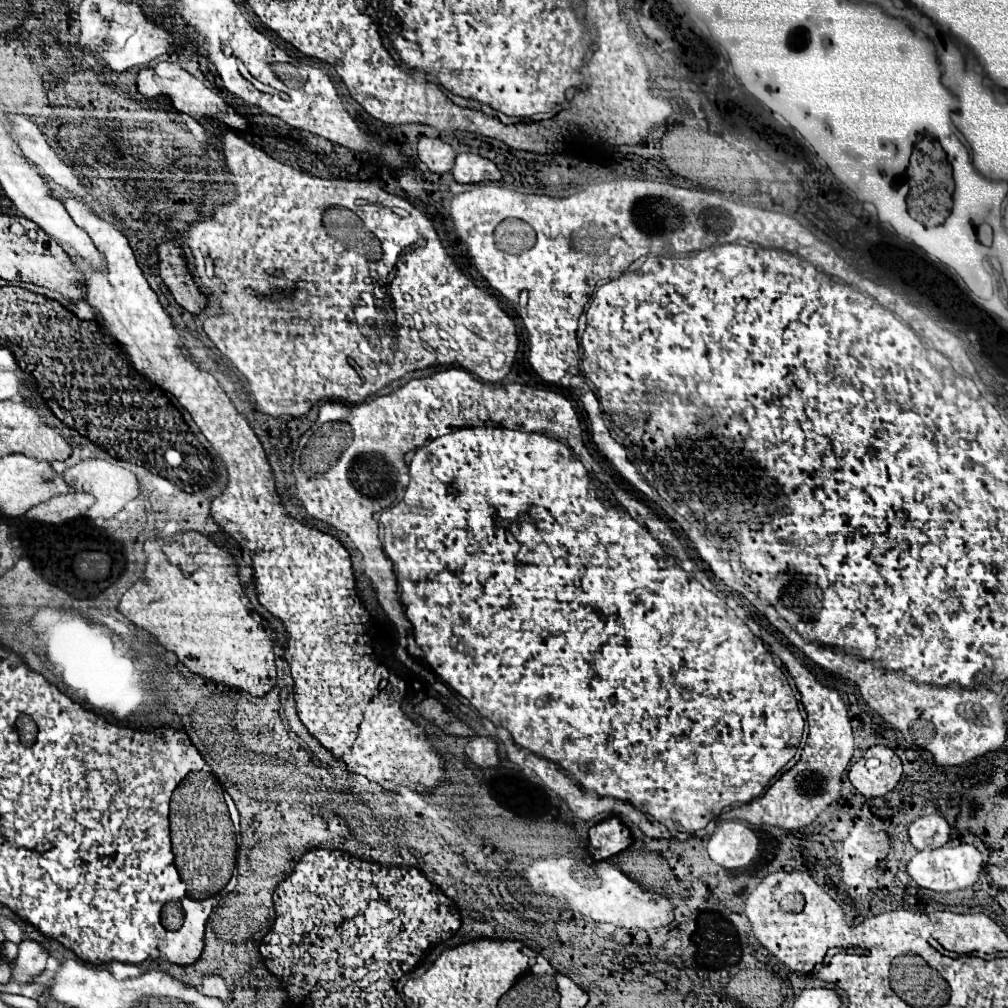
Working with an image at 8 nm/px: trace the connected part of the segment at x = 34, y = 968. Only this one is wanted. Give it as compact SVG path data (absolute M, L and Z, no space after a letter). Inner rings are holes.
M22 940L18 944L18 956L12 960L12 978L14 982L34 982L46 968L48 954L32 940Z

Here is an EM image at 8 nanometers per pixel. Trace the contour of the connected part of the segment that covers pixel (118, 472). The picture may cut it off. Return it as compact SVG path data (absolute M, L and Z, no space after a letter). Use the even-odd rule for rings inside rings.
M88 458L78 462L76 466L68 468L62 478L66 480L68 486L72 486L74 492L88 492L94 496L94 504L90 506L90 510L86 512L88 520L96 520L96 518L112 518L116 512L120 512L126 502L130 502L132 498L138 496L138 482L136 476L120 466L114 466L106 460L100 458Z

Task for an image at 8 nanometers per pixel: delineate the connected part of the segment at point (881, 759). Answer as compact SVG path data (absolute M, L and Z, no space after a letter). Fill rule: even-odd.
M872 746L858 762L852 764L848 776L852 786L862 796L866 798L884 796L898 784L902 776L902 762L890 748Z

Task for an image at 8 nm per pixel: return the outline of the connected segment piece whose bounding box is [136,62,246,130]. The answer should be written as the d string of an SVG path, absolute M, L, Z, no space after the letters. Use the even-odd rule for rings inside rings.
M158 62L152 68L140 70L138 76L136 76L136 84L138 84L138 92L142 96L146 96L146 98L164 96L164 98L168 98L172 102L172 106L178 112L190 114L196 120L204 120L204 118L206 120L216 120L216 122L226 124L232 130L244 130L246 128L246 120L240 114L236 114L236 110L232 106L228 106L216 92L212 92L210 88L206 88L198 78L190 76L186 70L182 70L174 62Z

